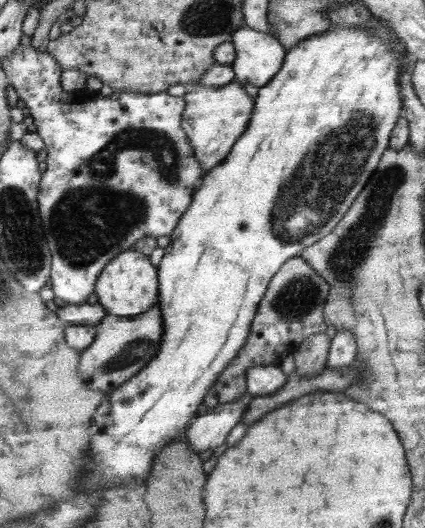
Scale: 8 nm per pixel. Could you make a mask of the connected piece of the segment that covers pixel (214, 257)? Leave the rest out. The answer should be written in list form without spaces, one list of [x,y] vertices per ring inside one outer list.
[[[375,16],[373,18],[376,19],[376,22],[369,29],[332,26],[329,31],[321,35],[308,36],[287,51],[278,73],[264,87],[258,88],[254,99],[254,111],[243,135],[236,139],[235,145],[231,147],[230,153],[222,162],[204,173],[188,209],[184,211],[178,225],[169,235],[168,246],[164,248],[164,254],[156,267],[156,270],[159,271],[158,310],[160,310],[163,327],[158,351],[144,367],[140,367],[140,371],[136,371],[136,375],[132,375],[131,379],[114,391],[108,392],[104,399],[106,403],[100,401],[100,405],[104,407],[96,411],[96,427],[92,427],[92,455],[88,455],[92,463],[88,467],[88,479],[84,479],[84,493],[82,493],[84,497],[96,495],[108,487],[114,487],[118,481],[130,475],[138,481],[146,479],[150,461],[170,442],[174,442],[174,439],[178,438],[180,434],[185,434],[190,421],[202,411],[202,403],[207,397],[207,391],[212,389],[216,378],[223,373],[228,364],[232,363],[244,342],[247,341],[252,318],[256,315],[259,302],[262,301],[264,292],[267,290],[268,282],[278,273],[279,267],[287,259],[301,255],[313,243],[324,238],[324,235],[330,234],[343,219],[343,215],[347,213],[348,207],[351,207],[363,187],[367,185],[368,179],[371,179],[371,175],[375,173],[380,158],[390,146],[391,131],[395,127],[396,120],[402,117],[403,99],[400,98],[400,82],[398,82],[400,66],[398,65],[400,65],[404,45],[402,42],[399,43],[400,40],[384,20]]]

